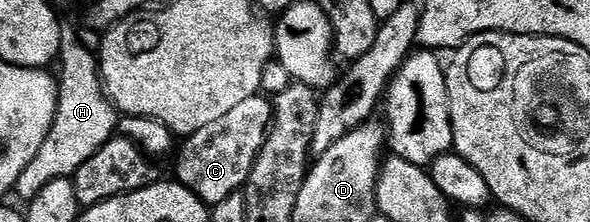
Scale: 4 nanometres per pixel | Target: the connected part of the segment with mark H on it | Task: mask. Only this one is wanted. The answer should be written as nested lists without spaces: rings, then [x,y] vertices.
[[[69,27],[61,31],[61,51],[59,66],[61,77],[57,81],[57,114],[53,120],[47,139],[43,139],[43,147],[39,147],[39,155],[27,163],[27,171],[19,175],[16,196],[21,196],[25,203],[35,199],[39,191],[52,180],[72,178],[74,171],[83,167],[99,147],[103,147],[118,132],[119,114],[113,108],[113,102],[105,96],[101,83],[99,57],[77,38],[77,33]]]

